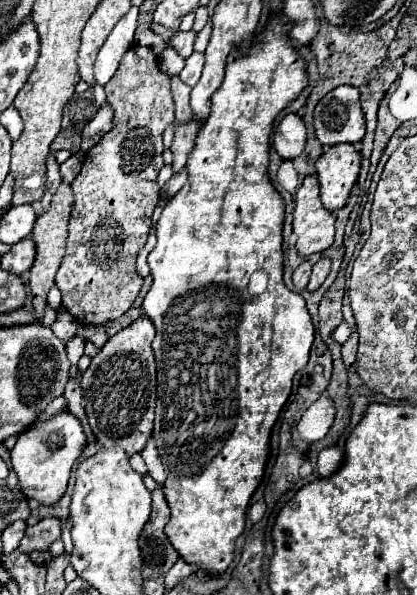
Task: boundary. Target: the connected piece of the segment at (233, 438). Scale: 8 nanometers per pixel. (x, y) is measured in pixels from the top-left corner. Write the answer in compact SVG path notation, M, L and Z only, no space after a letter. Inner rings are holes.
M281 16L273 18L265 26L265 30L261 32L261 40L253 42L253 46L249 48L249 52L245 56L237 56L237 52L233 52L233 56L229 56L225 80L223 80L221 88L211 98L211 114L209 114L207 122L201 126L199 136L195 140L195 150L189 154L189 160L187 160L189 178L187 178L185 186L165 204L161 218L157 222L157 246L149 254L149 268L151 268L151 276L153 276L153 286L143 300L143 314L155 324L155 330L157 330L157 336L153 340L153 354L155 354L155 360L157 360L157 408L155 408L153 438L157 442L161 462L163 462L165 472L167 472L167 480L165 480L163 488L165 488L167 504L171 508L171 520L165 526L165 536L169 538L169 542L175 546L175 550L187 562L197 566L199 572L211 572L211 574L225 572L225 568L233 560L233 544L235 544L235 538L243 532L245 510L247 510L249 498L253 496L255 488L259 486L259 482L263 478L265 460L267 460L267 452L269 452L271 428L273 428L283 404L287 402L287 398L291 394L291 382L293 382L295 372L303 370L309 362L309 350L311 350L313 336L315 336L315 328L313 328L311 316L305 308L305 300L301 298L301 294L287 290L285 284L283 284L283 250L281 250L283 238L281 238L281 230L283 230L285 202L279 196L279 192L273 188L273 184L267 176L269 136L271 136L273 120L307 86L305 62L303 62L303 58L297 56L297 52L289 44L287 30L289 30L289 26L285 24L285 20ZM255 270L265 270L269 274L269 286L259 296L253 296L247 290L249 276Z

